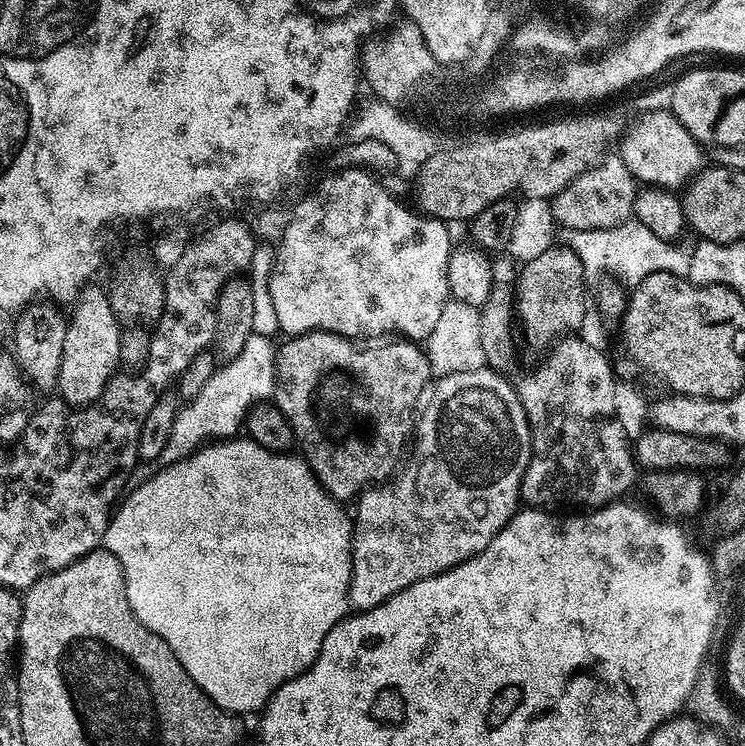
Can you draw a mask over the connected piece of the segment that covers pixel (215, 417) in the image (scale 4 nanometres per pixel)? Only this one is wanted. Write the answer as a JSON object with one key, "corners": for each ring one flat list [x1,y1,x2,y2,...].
{"corners":[[253,333,247,339,242,354,221,365,196,397,179,409,170,438,156,461,157,467,169,468,192,455,206,441,235,437,252,408,267,401,275,393,278,384,277,361,273,339]]}

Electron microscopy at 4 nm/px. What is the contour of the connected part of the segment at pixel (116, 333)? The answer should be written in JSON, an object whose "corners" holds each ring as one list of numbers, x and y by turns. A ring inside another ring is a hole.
{"corners":[[88,286,75,301,72,316,68,320,66,342,62,346,62,366,58,370,56,388,63,403,81,410,95,405,108,390,108,383,121,367,121,321,116,319,109,293]]}

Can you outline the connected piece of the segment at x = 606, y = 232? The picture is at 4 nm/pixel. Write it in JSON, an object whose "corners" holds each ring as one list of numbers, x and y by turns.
{"corners":[[635,218,618,227,604,228,602,231,570,230,567,236,571,251,583,262,586,275,590,278,600,274,612,274,624,280,639,282,650,273,664,272,687,279,690,272,692,253,689,247,684,248,677,243,651,236,650,230]]}

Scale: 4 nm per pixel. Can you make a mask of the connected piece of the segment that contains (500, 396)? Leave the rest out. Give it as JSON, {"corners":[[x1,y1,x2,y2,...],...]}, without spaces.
{"corners":[[485,366,478,370,469,370,465,373,454,373,449,376,439,377,423,405,422,411,418,416,418,423,414,428,414,446,411,449,412,465,399,473,400,480,393,479,391,482,385,482,379,487,372,486,359,497,360,505,354,512,354,527,352,529,352,578,350,580,350,590,348,591,348,603,353,609,369,612,371,608,377,608,380,604,385,604,389,598,414,586,414,582,422,582,431,576,437,576,443,572,450,571,451,568,457,568,458,565,477,556,480,552,490,546,490,542,512,521,513,516,518,511,516,503,520,500,520,487,524,484,524,475,528,472,528,464,533,463,532,459,532,427,528,425,528,415,520,401,520,395,517,394,515,387,511,383,504,381,499,376,499,371]]}

